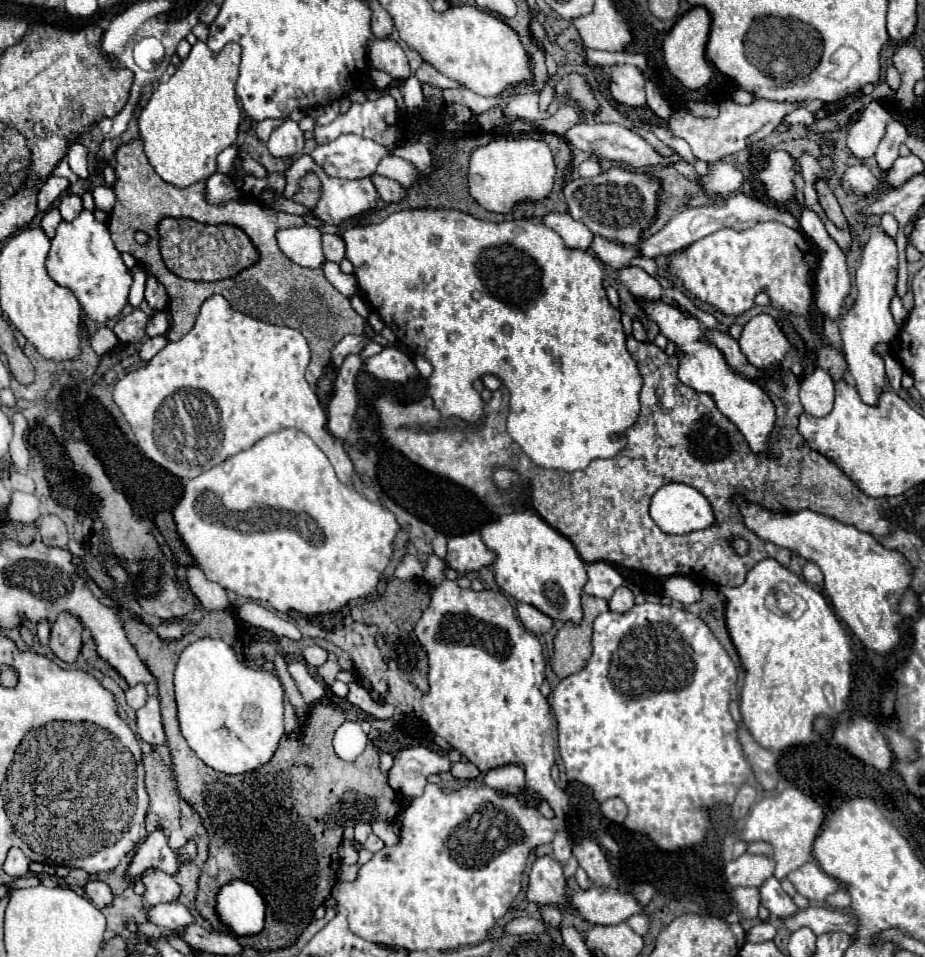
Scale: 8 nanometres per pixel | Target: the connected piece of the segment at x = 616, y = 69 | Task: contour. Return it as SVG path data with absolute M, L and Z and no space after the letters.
M615 64L611 66L609 94L615 102L627 106L645 106L645 78L637 66Z

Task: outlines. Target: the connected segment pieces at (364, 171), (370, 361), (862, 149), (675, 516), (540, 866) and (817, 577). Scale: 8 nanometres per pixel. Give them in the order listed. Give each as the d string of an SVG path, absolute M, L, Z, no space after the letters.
M343 134L329 144L317 146L311 156L329 176L359 180L375 172L379 160L387 156L387 150L365 136Z
M383 348L383 352L379 352L377 356L367 358L365 368L383 382L403 384L407 380L419 378L413 358L397 348Z
M877 100L867 104L861 112L861 118L849 126L847 148L851 156L859 160L871 158L877 150L877 144L885 136L885 126L889 120L891 116Z
M665 484L651 500L651 518L667 534L709 528L715 517L707 498L687 484Z
M537 856L529 872L527 900L535 904L551 904L567 908L567 904L563 904L563 896L565 896L565 876L561 866L549 856Z
M807 562L803 566L803 580L809 584L821 584L823 582L823 572L819 570L819 566L815 562Z

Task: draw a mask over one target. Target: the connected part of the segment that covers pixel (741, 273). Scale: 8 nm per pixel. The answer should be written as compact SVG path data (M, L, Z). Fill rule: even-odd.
M759 222L747 230L731 230L723 228L705 236L703 240L693 242L691 246L667 256L667 270L671 276L683 282L683 288L701 302L711 304L717 312L725 316L741 316L745 310L753 306L753 300L759 292L767 292L771 306L777 310L791 312L795 316L805 316L813 302L813 272L819 268L819 250L811 246L811 242L793 228L787 228L781 222Z

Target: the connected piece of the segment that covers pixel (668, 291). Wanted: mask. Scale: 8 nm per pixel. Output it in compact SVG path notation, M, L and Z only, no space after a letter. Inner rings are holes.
M625 266L619 270L619 278L623 282L623 286L635 296L635 298L647 298L647 300L661 300L661 298L671 298L675 300L681 308L685 308L687 312L695 314L707 328L719 328L721 332L727 332L727 326L719 324L715 320L713 314L699 310L691 298L687 294L683 294L677 288L663 288L653 276L649 276L643 268L639 266Z

